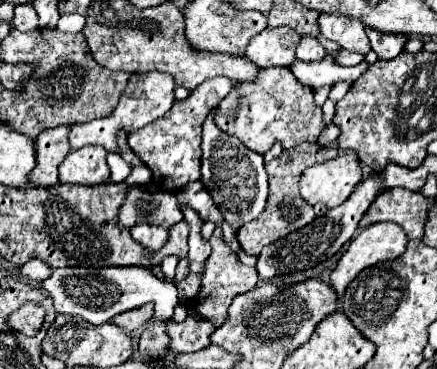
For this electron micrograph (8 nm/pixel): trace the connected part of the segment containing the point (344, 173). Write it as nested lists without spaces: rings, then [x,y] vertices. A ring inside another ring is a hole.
[[[344,152],[334,160],[306,168],[300,176],[300,196],[310,204],[324,204],[328,208],[340,206],[362,180],[362,170],[356,154]]]

